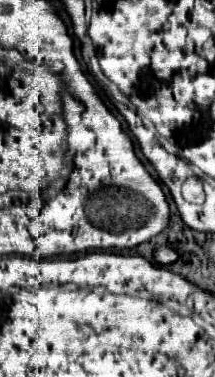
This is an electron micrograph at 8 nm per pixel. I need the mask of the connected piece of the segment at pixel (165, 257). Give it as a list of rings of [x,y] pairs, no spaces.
[[[156,246],[154,248],[154,260],[158,262],[158,264],[172,264],[174,260],[178,258],[178,254],[172,250],[172,248],[168,248],[168,246]]]

